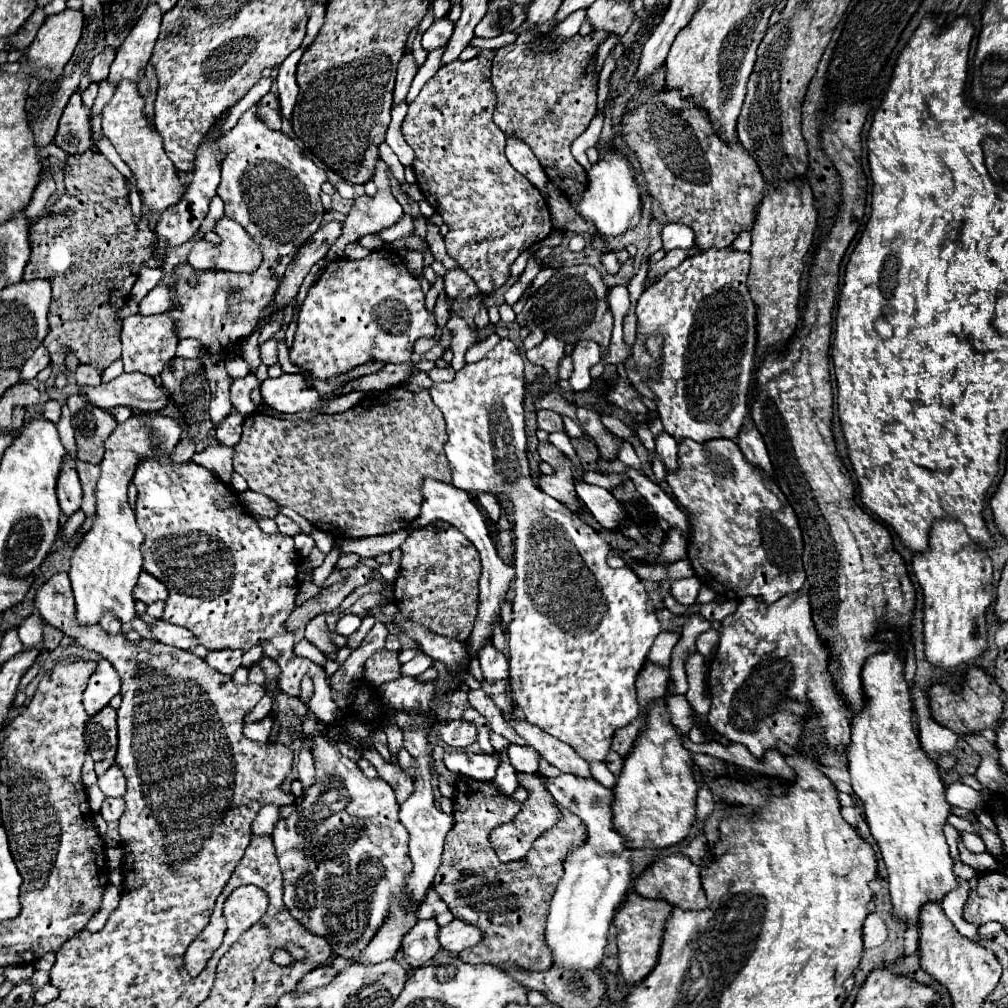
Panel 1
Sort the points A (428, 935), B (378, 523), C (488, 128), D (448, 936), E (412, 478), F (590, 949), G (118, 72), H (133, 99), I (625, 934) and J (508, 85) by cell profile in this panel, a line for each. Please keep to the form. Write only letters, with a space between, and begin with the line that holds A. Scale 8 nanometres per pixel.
A
B E
C
D
F
G
H
I
J

